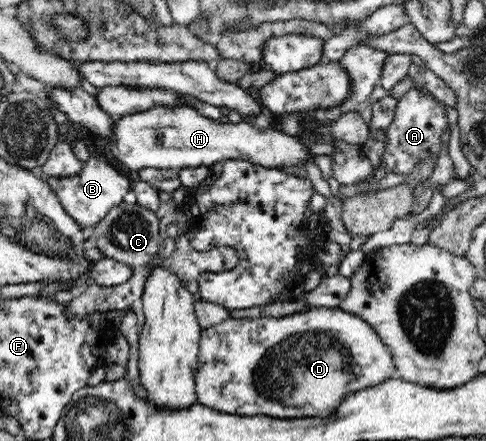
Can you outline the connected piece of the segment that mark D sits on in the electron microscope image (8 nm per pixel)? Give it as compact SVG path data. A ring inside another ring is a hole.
M318 307L280 319L232 319L200 333L197 401L224 414L294 419L332 415L348 394L394 375L392 354L375 328L339 308Z

